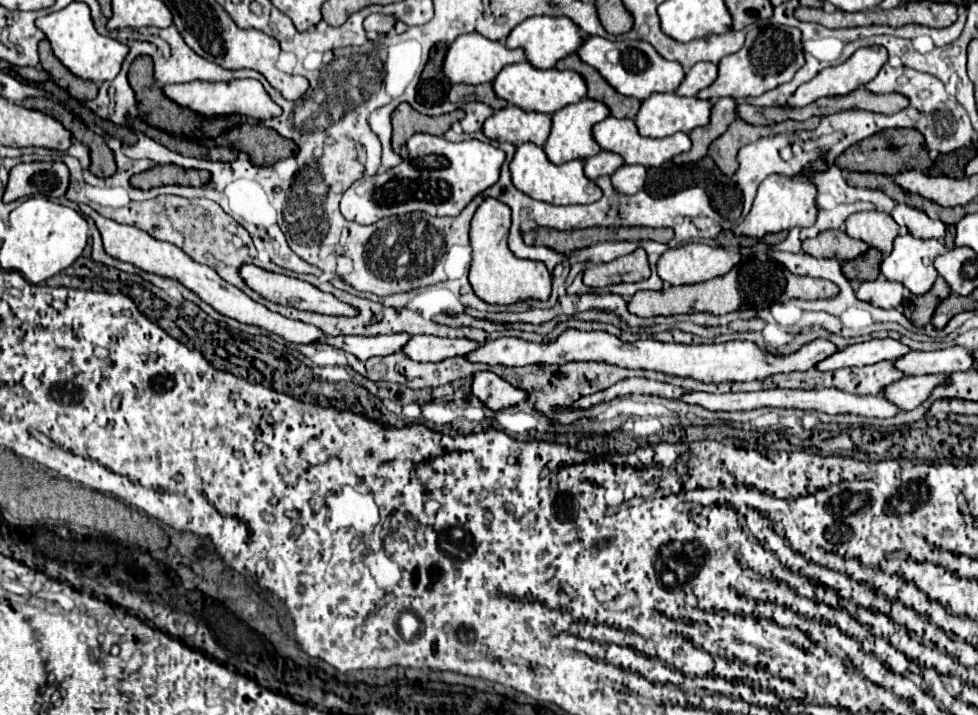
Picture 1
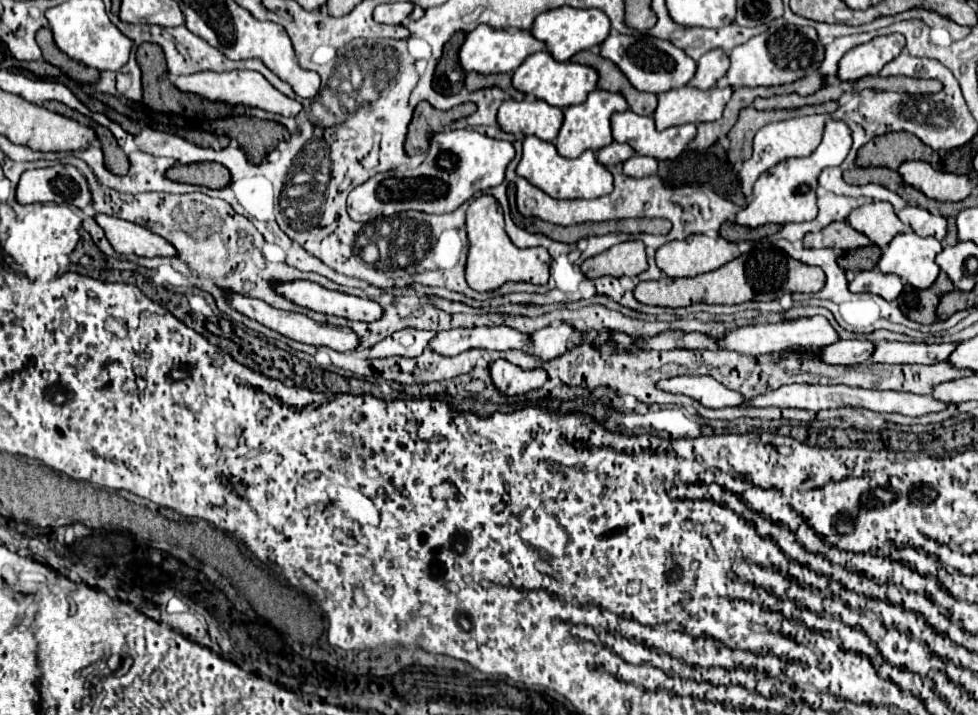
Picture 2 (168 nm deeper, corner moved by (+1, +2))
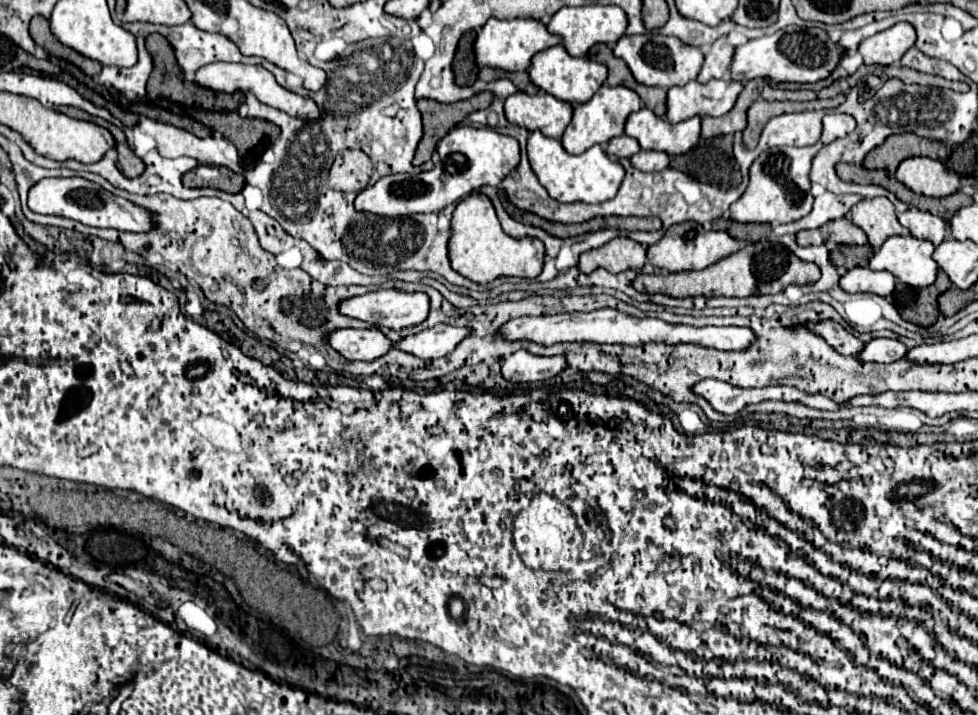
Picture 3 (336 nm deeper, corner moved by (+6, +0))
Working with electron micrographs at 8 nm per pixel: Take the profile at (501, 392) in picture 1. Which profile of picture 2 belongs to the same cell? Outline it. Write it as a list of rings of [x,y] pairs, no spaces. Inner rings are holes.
[[[505,359],[491,363],[491,377],[495,387],[505,395],[521,395],[539,389],[547,381],[545,369],[521,369]]]

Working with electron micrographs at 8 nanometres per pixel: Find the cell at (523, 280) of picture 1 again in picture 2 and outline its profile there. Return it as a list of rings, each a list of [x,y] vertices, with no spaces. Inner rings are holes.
[[[479,195],[471,201],[467,209],[467,235],[469,253],[465,263],[465,279],[475,291],[495,291],[507,281],[527,281],[535,285],[545,285],[549,279],[551,257],[545,247],[515,247],[503,227],[503,211],[493,195]]]

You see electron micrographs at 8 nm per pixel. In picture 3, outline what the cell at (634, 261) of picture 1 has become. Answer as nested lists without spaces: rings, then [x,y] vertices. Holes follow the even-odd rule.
[[[616,237],[610,243],[602,245],[600,249],[592,249],[580,255],[578,269],[582,273],[592,273],[594,269],[602,267],[610,273],[622,273],[626,269],[640,271],[646,261],[646,249],[642,255],[642,245],[628,239],[628,237]]]

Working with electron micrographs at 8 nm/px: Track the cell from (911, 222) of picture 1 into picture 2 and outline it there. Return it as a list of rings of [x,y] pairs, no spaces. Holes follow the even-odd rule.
[[[907,205],[905,209],[901,209],[899,219],[907,225],[911,225],[911,229],[921,235],[921,237],[937,237],[939,241],[945,237],[947,233],[947,221],[941,215],[931,215],[927,209],[921,207],[911,207]]]

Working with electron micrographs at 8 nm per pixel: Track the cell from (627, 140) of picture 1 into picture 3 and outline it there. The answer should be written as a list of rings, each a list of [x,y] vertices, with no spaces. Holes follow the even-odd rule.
[[[642,107],[640,111],[628,115],[624,133],[636,139],[642,149],[682,155],[698,143],[700,117],[690,117],[676,125],[670,125],[668,121],[656,117],[650,109]]]

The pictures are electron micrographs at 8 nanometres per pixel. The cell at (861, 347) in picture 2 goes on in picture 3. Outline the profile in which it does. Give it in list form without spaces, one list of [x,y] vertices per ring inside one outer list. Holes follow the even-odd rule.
[[[872,339],[864,343],[864,349],[858,353],[860,361],[876,363],[894,363],[906,355],[906,347],[898,339]]]

